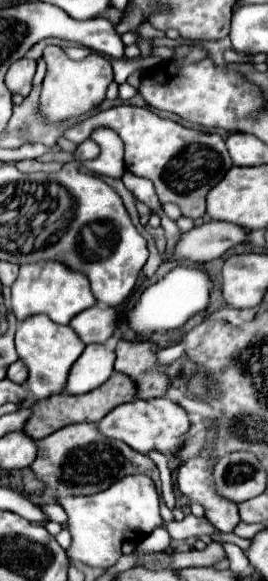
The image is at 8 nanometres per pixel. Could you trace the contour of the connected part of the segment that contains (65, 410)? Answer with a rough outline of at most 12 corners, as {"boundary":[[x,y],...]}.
{"boundary":[[114,372],[98,390],[52,394],[30,410],[24,432],[40,440],[98,422],[134,400],[134,382]]}

